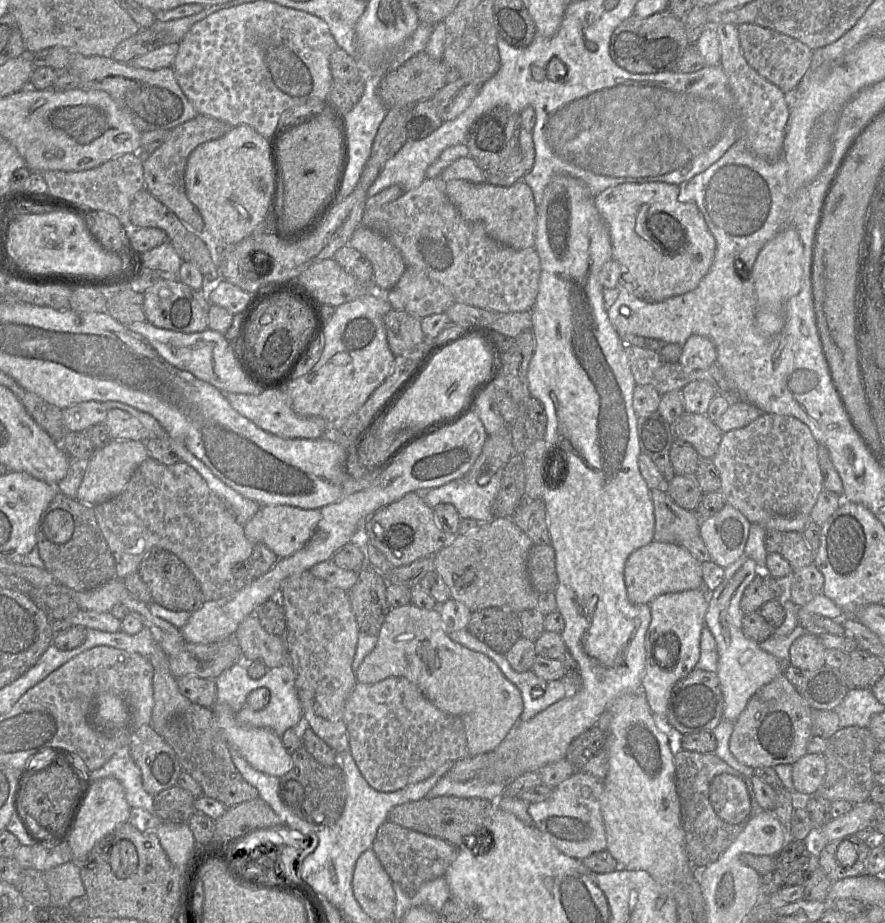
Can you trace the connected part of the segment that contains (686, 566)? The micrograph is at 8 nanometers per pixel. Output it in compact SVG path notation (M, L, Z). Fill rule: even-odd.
M653 540L631 553L625 563L628 599L633 604L649 604L663 594L704 589L701 566L702 563L682 546Z

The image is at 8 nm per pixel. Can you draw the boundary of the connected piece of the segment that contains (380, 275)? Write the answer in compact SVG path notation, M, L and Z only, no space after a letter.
M363 224L356 228L348 245L371 262L373 288L379 293L392 289L407 268L400 251L387 238Z

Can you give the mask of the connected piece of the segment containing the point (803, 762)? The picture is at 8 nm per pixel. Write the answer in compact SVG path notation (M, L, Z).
M806 754L792 765L792 782L798 797L814 795L826 775L824 754Z

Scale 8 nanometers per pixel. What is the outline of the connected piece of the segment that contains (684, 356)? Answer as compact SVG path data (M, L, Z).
M692 336L682 345L678 364L686 369L706 370L716 364L715 345L706 337Z

